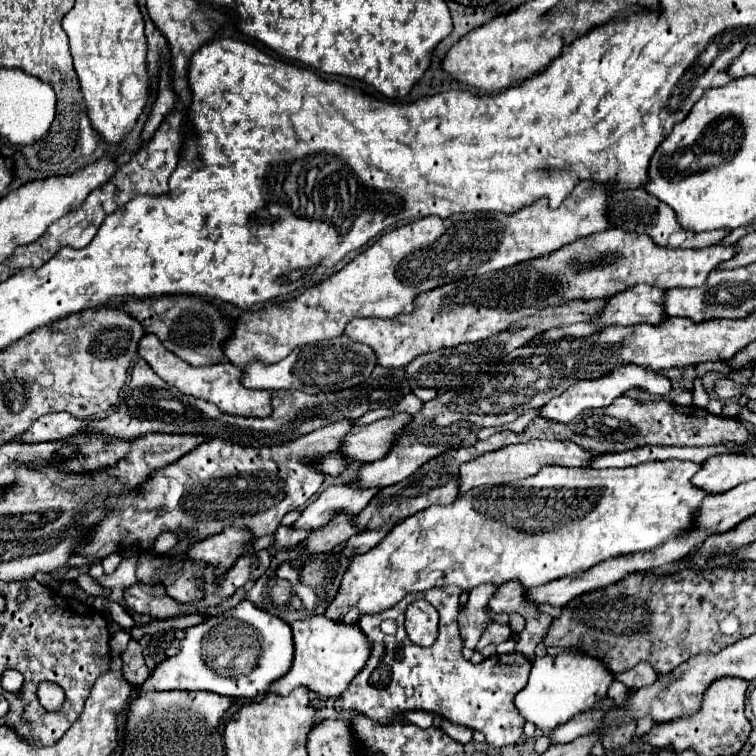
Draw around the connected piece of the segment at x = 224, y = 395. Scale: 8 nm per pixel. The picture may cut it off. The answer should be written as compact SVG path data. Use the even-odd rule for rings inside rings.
M144 335L140 345L138 345L138 355L154 369L154 373L164 379L166 383L178 387L186 395L206 399L214 405L218 405L224 413L230 415L244 415L244 417L268 417L272 407L270 407L270 391L254 391L246 389L240 383L240 369L234 367L232 363L214 363L210 367L192 367L186 361L178 359L172 351L166 351L162 343L156 339L156 335Z

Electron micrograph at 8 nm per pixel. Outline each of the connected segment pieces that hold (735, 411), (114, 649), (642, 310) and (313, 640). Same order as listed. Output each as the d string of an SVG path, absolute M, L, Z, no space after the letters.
M741 396L739 401L733 404L724 405L722 410L722 416L724 417L737 417L739 415L742 406L747 405L749 399L745 396Z
M121 629L116 632L110 639L110 655L120 656L126 650L130 639L130 633L127 630Z
M636 285L608 299L604 311L592 319L592 323L604 325L636 325L636 323L660 323L666 319L666 309L662 307L666 289L654 285Z
M314 615L304 621L294 621L290 627L294 633L292 667L282 679L276 679L274 685L270 685L268 693L288 695L296 687L306 687L322 697L338 697L370 657L370 641L362 635L358 625L342 625L324 615Z

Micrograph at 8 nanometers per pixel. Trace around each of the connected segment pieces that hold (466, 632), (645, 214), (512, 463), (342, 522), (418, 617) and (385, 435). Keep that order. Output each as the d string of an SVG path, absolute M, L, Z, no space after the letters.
M482 585L482 587L474 587L474 591L470 591L470 597L466 601L466 605L460 611L458 617L458 625L460 625L460 635L464 639L464 645L468 649L474 649L476 643L480 641L480 635L486 627L486 623L490 623L484 607L490 601L490 595L494 593L494 585Z
M630 189L630 191L618 191L612 195L612 209L610 213L610 223L612 227L622 227L626 231L638 231L650 235L658 245L669 248L688 247L688 249L700 249L700 247L710 247L718 245L730 231L702 231L702 233L692 233L684 230L678 223L674 211L666 207L666 203L658 201L654 195L646 193L644 189Z
M534 439L534 441L526 441L520 445L512 445L512 447L504 447L492 453L486 453L474 461L468 461L460 467L460 495L464 495L466 491L480 487L480 485L498 485L498 483L510 483L510 481L518 481L518 479L526 479L534 473L538 473L542 467L546 465L564 465L564 467L582 467L586 463L590 463L590 459L594 457L594 453L578 447L572 441L542 441L542 439Z
M342 515L342 519L334 519L334 523L330 523L330 527L324 527L322 531L312 531L310 537L306 539L306 547L304 551L308 553L328 553L332 549L336 549L338 545L342 545L344 541L348 541L352 535L360 533L358 527L354 527L354 519L356 515Z
M414 601L406 609L406 633L416 645L430 645L438 635L438 611L426 601Z
M398 413L398 415L386 417L386 419L374 421L370 425L354 427L346 435L346 441L340 447L340 451L354 461L364 461L364 463L378 461L378 459L382 459L382 455L386 455L386 451L390 451L390 447L394 447L394 443L396 443L394 435L406 423L410 423L410 415Z

